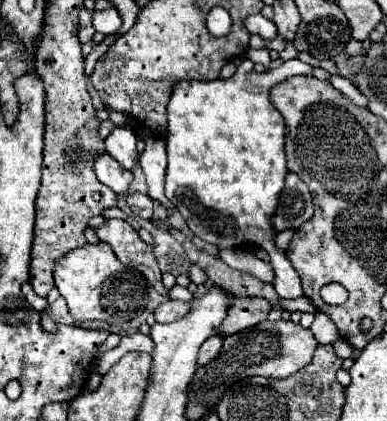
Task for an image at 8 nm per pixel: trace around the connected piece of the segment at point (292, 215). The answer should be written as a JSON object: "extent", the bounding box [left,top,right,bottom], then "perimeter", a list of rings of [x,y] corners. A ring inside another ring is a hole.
{"extent":[273,174,313,232],"perimeter":[[[287,174],[285,188],[279,198],[277,212],[273,216],[273,228],[277,232],[287,228],[301,228],[303,222],[307,222],[313,216],[313,204],[311,204],[311,192],[307,184],[297,174]]]}

